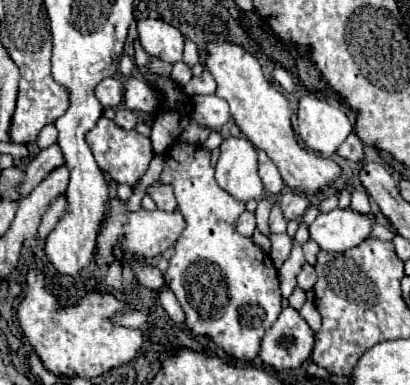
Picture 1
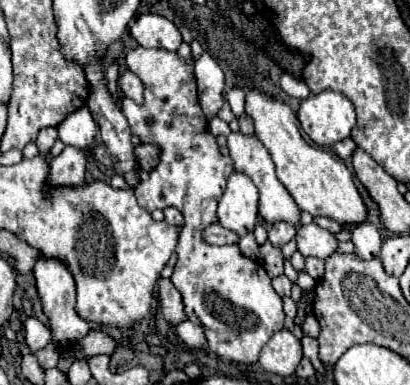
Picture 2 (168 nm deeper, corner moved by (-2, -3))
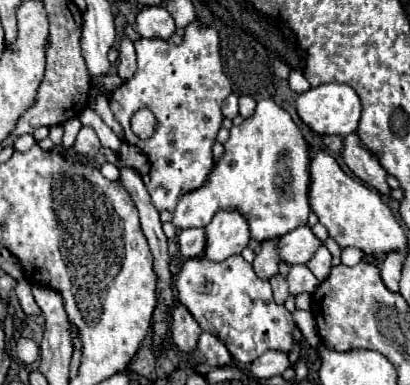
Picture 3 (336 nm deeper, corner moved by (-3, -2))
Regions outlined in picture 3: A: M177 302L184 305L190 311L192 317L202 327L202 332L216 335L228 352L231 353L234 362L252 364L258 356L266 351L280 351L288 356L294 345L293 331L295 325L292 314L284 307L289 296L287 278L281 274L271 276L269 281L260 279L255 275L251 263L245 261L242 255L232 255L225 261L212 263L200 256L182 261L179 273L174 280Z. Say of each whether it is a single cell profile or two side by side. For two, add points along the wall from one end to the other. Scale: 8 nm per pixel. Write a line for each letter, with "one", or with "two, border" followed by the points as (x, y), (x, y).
A: two, border (269, 281), (272, 298), (277, 303), (283, 305)

